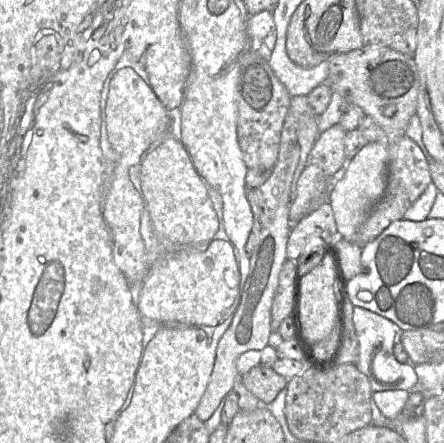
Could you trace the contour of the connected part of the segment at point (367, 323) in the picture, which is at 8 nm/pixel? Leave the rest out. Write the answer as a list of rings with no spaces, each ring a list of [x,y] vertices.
[[[354,307],[354,326],[359,342],[359,357],[356,363],[371,384],[372,392],[387,390],[409,390],[419,382],[414,365],[401,364],[395,357],[393,349],[403,330],[389,319],[370,310]]]

